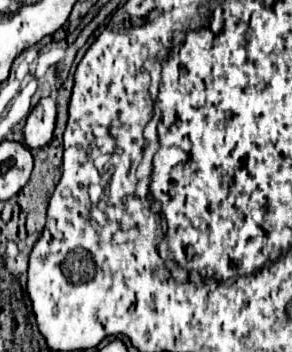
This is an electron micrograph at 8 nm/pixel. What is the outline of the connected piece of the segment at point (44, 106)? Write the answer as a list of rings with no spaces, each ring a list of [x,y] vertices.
[[[41,98],[39,104],[27,116],[27,124],[23,128],[25,144],[29,148],[43,148],[51,142],[57,120],[57,106],[53,98]]]

